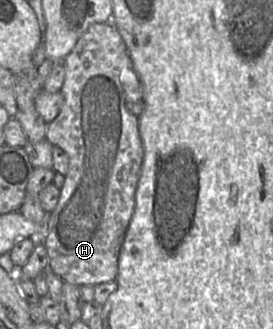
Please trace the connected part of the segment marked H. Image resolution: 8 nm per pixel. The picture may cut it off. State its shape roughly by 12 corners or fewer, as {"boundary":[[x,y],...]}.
{"boundary":[[111,22],[63,59],[46,139],[69,169],[37,240],[64,282],[116,281],[144,148]]}

